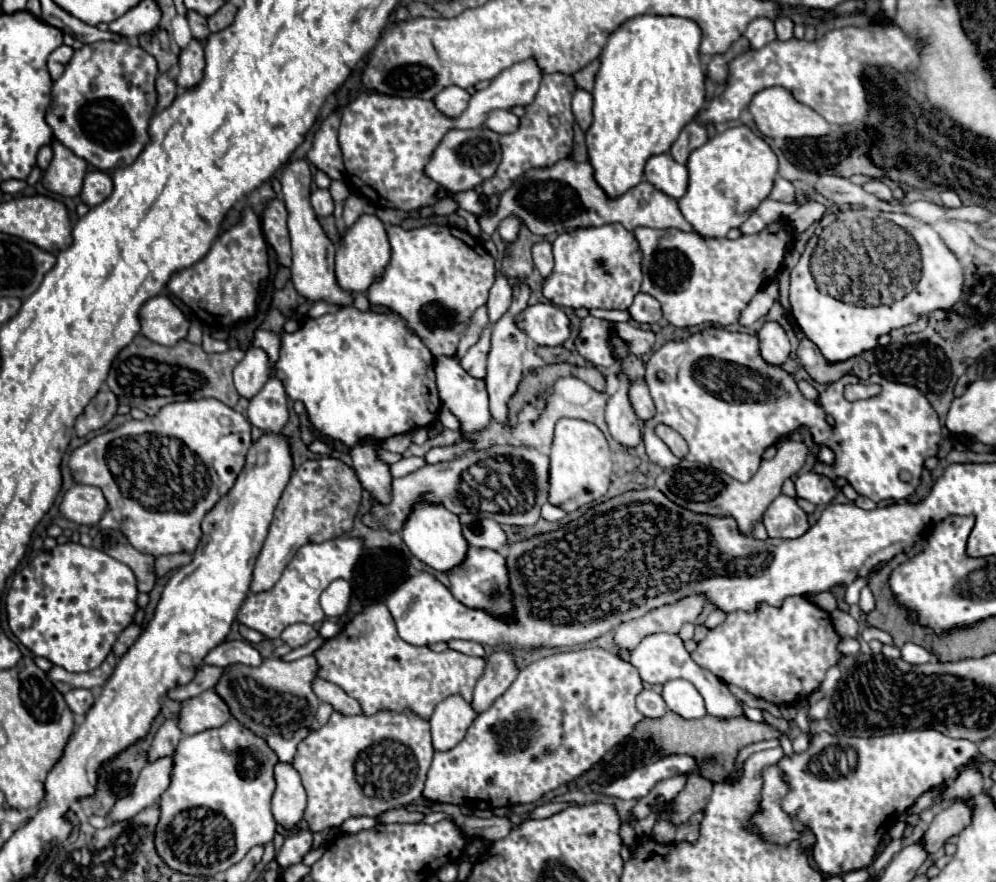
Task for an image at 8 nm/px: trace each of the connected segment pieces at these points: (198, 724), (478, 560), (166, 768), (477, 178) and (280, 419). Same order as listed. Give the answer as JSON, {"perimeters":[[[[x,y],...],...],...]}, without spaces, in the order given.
{"perimeters":[[[[203,692],[201,696],[181,702],[177,712],[177,722],[183,734],[197,734],[209,728],[219,728],[231,718],[227,704],[213,692]]],[[[469,546],[469,552],[465,554],[465,564],[459,564],[453,568],[453,572],[447,572],[451,582],[453,596],[463,602],[469,608],[481,608],[487,610],[493,616],[505,616],[511,614],[511,590],[509,590],[509,578],[507,578],[507,566],[505,558],[495,550],[485,548],[473,548]]],[[[169,756],[153,764],[147,764],[139,774],[137,784],[133,786],[133,792],[117,800],[117,804],[113,804],[107,820],[111,820],[113,824],[119,824],[119,822],[135,818],[141,810],[153,806],[169,786],[171,766],[173,762]]],[[[473,128],[473,130],[449,130],[443,140],[433,150],[429,164],[425,166],[425,174],[441,184],[441,188],[451,192],[471,190],[479,186],[483,180],[491,178],[501,162],[501,146],[499,134],[487,128]]],[[[271,376],[269,382],[249,400],[247,408],[249,422],[263,432],[281,432],[287,424],[289,410],[287,410],[287,394],[279,378]]]]}

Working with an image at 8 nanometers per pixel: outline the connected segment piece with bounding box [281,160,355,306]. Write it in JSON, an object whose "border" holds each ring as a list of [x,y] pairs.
{"border":[[[293,160],[283,170],[283,200],[287,204],[289,212],[289,234],[291,234],[291,246],[293,246],[293,266],[291,266],[291,280],[295,284],[295,290],[313,302],[327,302],[337,306],[351,306],[355,300],[353,292],[343,290],[337,284],[335,278],[335,246],[325,236],[323,228],[317,222],[317,216],[309,202],[309,188],[311,188],[311,170],[305,160]]]}

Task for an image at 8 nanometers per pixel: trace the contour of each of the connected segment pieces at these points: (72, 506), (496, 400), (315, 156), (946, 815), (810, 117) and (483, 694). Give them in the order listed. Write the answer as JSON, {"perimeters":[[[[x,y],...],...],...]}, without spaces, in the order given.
{"perimeters":[[[[75,484],[63,494],[59,512],[77,524],[93,526],[99,522],[103,512],[107,510],[107,502],[103,498],[103,492],[95,486],[83,486]]],[[[515,284],[513,286],[513,304],[511,304],[509,312],[505,312],[501,316],[501,320],[497,320],[497,324],[493,328],[493,334],[491,334],[491,350],[489,350],[489,358],[487,358],[487,376],[485,376],[485,382],[487,382],[487,392],[489,392],[491,416],[499,424],[507,422],[507,400],[517,392],[519,380],[533,369],[546,365],[542,358],[535,353],[537,344],[530,338],[527,338],[525,332],[521,332],[515,326],[517,314],[527,308],[529,294],[531,294],[531,288],[527,284]]],[[[335,110],[327,120],[323,120],[321,128],[313,136],[311,150],[307,152],[307,160],[323,170],[331,180],[345,178],[345,164],[341,158],[341,148],[337,142],[337,126],[339,126],[339,112]]],[[[955,800],[949,808],[941,810],[933,822],[929,824],[929,828],[925,830],[925,834],[921,836],[921,844],[925,848],[927,854],[935,854],[937,850],[943,848],[943,844],[959,834],[967,824],[971,822],[971,808],[961,802],[961,800]]],[[[781,86],[763,88],[753,96],[747,110],[753,114],[755,126],[763,136],[769,138],[807,138],[807,136],[825,136],[829,132],[829,124],[823,116],[813,112],[813,108],[801,104],[793,98],[793,94]]],[[[493,652],[487,658],[487,668],[485,674],[479,678],[473,694],[473,710],[475,712],[485,712],[515,680],[517,668],[515,668],[515,658],[509,652]]]]}

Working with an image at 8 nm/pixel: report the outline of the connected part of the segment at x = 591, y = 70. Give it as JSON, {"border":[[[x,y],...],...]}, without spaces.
{"border":[[[593,60],[593,62],[589,62],[585,68],[581,68],[579,72],[575,72],[573,78],[575,78],[577,86],[583,88],[583,90],[587,90],[587,92],[591,92],[591,90],[593,90],[593,82],[595,82],[597,70],[599,70],[599,60]]]}

